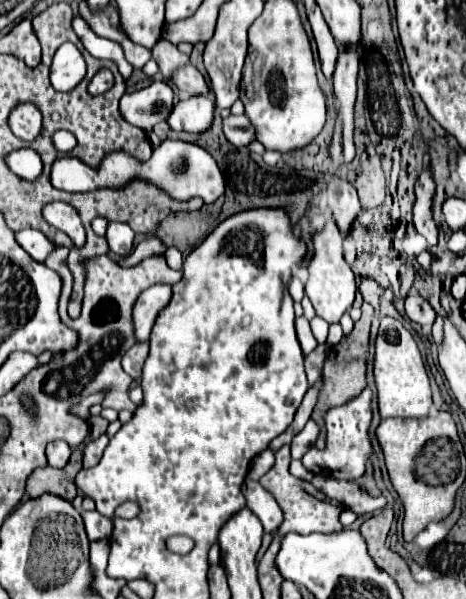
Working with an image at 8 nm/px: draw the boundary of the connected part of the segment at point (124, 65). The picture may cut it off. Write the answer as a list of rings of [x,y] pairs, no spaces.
[[[73,17],[73,29],[75,29],[77,37],[81,39],[81,43],[85,45],[85,49],[87,49],[93,57],[115,61],[117,67],[119,67],[119,73],[121,73],[123,81],[127,81],[127,79],[131,77],[133,67],[129,65],[129,61],[125,61],[123,49],[121,49],[121,45],[117,45],[117,41],[109,41],[109,39],[103,39],[103,37],[99,37],[99,35],[95,35],[95,33],[89,29],[87,21],[81,19],[81,17]]]

